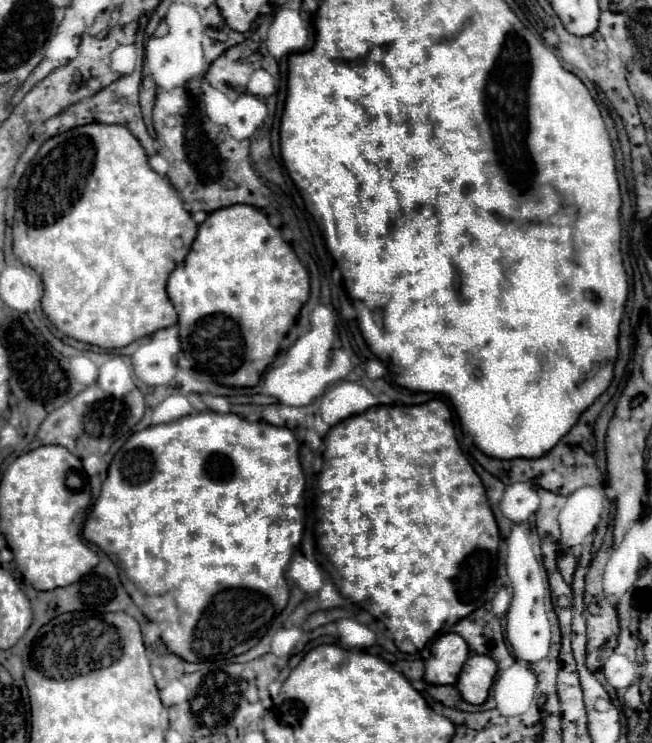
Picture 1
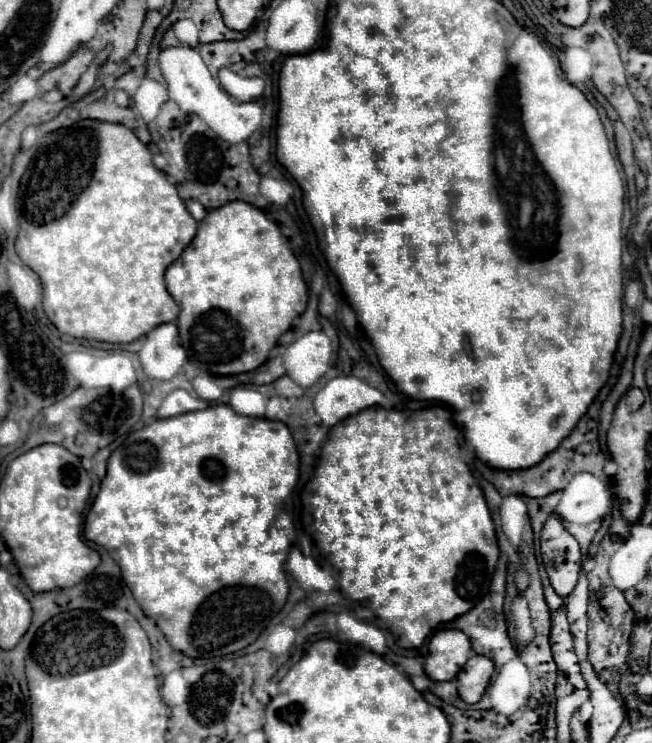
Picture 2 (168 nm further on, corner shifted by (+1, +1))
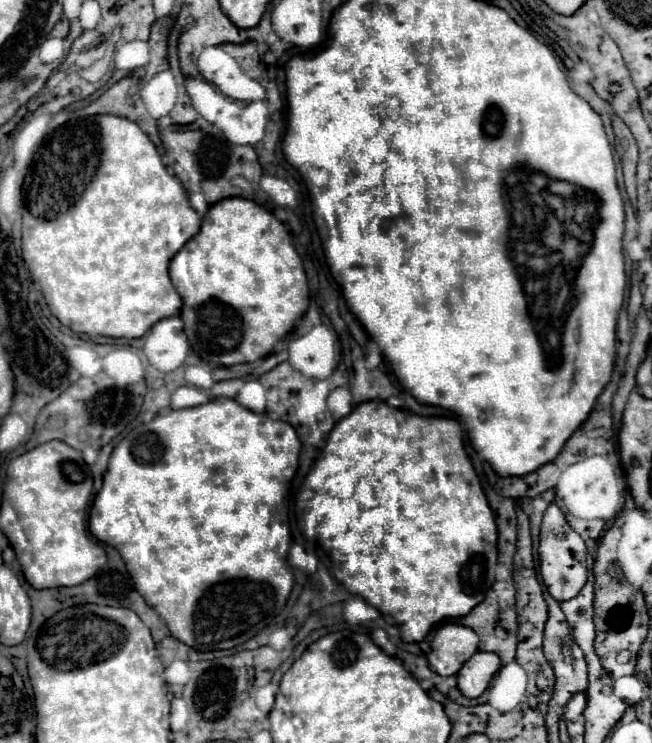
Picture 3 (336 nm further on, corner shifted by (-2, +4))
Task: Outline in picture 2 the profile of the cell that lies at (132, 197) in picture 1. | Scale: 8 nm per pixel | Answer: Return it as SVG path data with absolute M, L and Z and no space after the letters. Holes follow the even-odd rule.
M77 121L71 127L59 129L43 137L41 147L35 155L35 159L29 163L23 179L21 179L21 209L23 219L19 219L19 235L15 241L15 251L21 257L25 265L29 265L43 283L43 309L49 321L65 335L77 337L77 339L89 339L89 341L105 341L105 343L131 343L143 335L147 335L153 327L161 323L169 323L177 319L179 307L175 305L173 297L165 289L165 269L181 257L181 251L193 241L197 233L197 221L191 217L191 213L185 207L185 201L177 195L177 189L167 181L167 175L153 167L151 163L151 151L137 139L137 135L117 123L105 123L105 121Z

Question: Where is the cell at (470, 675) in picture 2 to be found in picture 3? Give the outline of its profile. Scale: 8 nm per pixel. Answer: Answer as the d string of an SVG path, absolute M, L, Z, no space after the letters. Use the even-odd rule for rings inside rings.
M476 652L464 668L456 674L458 690L466 698L478 698L490 684L492 676L500 670L500 658L492 652Z

